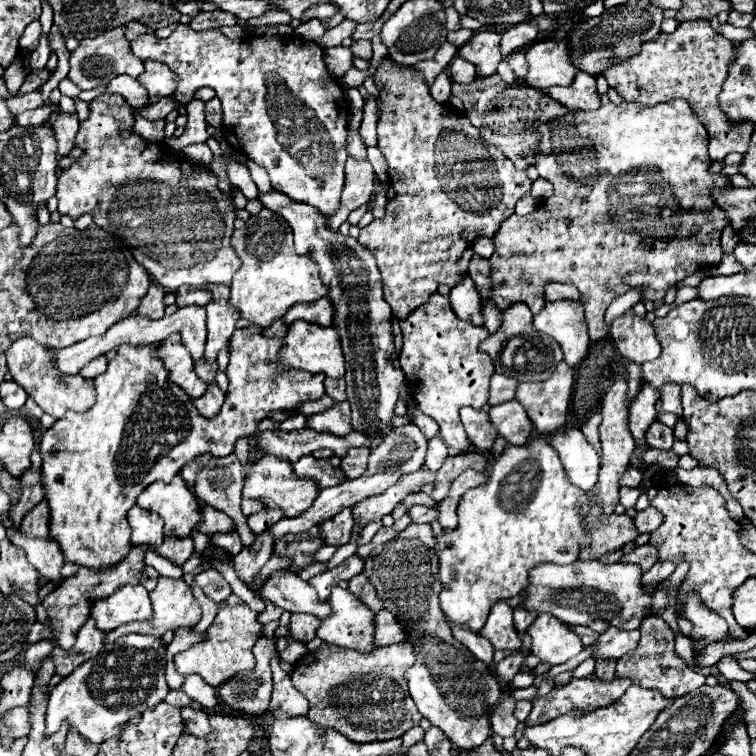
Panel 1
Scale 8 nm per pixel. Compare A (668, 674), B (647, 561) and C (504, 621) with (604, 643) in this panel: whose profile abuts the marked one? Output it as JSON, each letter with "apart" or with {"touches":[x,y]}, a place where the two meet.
{"A":{"touches":[635,647]},"B":"apart","C":"apart"}

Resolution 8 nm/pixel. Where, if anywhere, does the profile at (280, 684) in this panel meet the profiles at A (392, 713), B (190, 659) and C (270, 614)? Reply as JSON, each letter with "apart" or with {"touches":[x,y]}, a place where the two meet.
{"A":{"touches":[300,693]},"B":"apart","C":"apart"}

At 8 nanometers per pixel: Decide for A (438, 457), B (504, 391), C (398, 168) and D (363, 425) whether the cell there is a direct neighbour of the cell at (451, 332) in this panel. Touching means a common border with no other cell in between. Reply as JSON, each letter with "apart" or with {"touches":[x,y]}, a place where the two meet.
{"A":{"touches":[444,442]},"B":{"touches":[488,386]},"C":{"touches":[418,306]},"D":{"touches":[405,378]}}

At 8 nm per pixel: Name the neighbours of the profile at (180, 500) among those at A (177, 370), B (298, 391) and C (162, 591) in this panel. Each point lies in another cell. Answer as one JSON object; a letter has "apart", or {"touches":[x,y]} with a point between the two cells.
{"A":"apart","B":{"touches":[151,483]},"C":"apart"}

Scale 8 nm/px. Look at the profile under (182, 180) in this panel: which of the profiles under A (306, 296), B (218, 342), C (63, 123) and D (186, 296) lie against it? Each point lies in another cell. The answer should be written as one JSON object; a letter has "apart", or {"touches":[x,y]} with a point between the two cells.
{"A":{"touches":[236,255]},"B":{"touches":[218,283]},"C":{"touches":[76,134]},"D":{"touches":[191,286]}}

